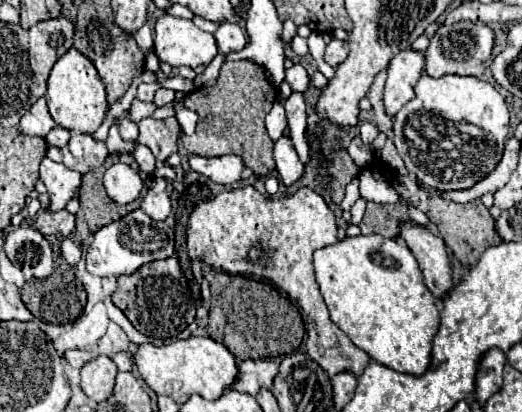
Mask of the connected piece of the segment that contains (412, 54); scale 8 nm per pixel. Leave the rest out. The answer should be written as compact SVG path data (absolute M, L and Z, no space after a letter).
M413 48L397 52L389 62L385 84L385 110L395 116L413 96L413 88L425 70L425 54Z

